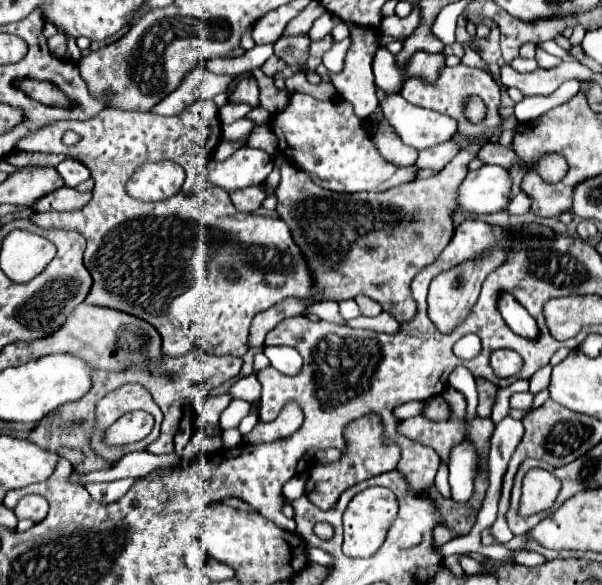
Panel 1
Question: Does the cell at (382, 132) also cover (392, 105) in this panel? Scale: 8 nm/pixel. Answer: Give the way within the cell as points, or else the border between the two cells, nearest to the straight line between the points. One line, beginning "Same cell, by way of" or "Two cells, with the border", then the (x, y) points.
Two cells, with the border (384, 119), (391, 125), (394, 133), (397, 133), (401, 142), (418, 151)

